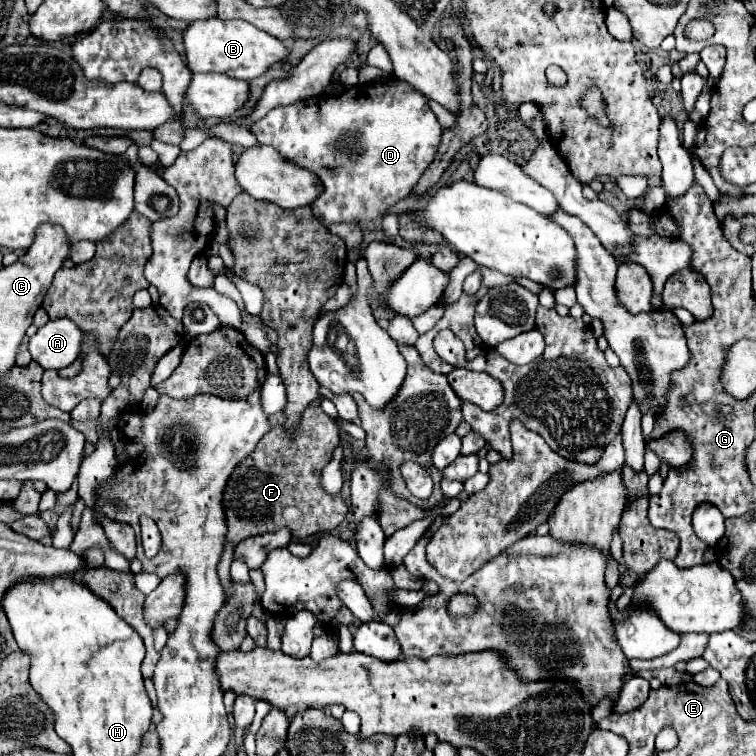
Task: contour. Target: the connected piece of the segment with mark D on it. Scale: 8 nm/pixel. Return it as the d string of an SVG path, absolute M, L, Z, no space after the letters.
M403 80L391 82L387 94L369 96L359 90L347 90L339 96L305 98L287 106L277 106L263 120L255 122L251 132L259 144L273 146L285 160L313 172L321 180L323 192L315 198L311 210L327 228L343 222L373 222L387 214L389 208L413 192L441 140L441 124L427 106L425 96Z

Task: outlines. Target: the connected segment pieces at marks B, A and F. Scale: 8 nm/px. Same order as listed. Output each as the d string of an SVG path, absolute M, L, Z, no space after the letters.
M193 20L183 30L183 44L187 66L191 72L223 72L239 80L251 80L261 76L269 66L289 54L287 44L283 44L271 34L265 34L263 30L255 28L245 20Z
M67 318L49 320L29 340L29 352L45 370L67 368L79 356L81 330Z
M310 405L301 418L299 426L293 430L293 436L283 426L267 432L257 448L233 470L223 492L223 510L227 522L225 550L217 564L217 574L224 590L231 590L230 566L231 550L249 536L259 536L265 532L275 532L285 528L285 510L287 510L287 528L293 538L311 538L315 534L331 532L337 528L345 514L347 506L341 496L329 496L319 486L319 474L323 466L331 460L335 446L341 444L341 430L333 418L329 418L320 407Z

